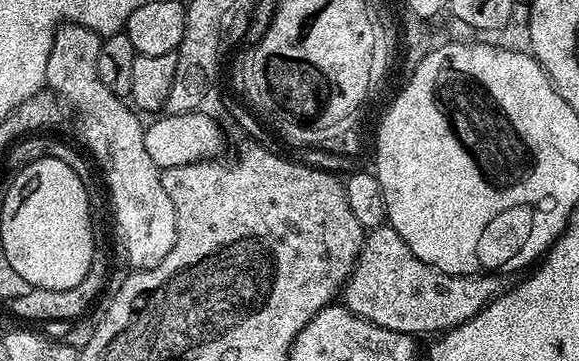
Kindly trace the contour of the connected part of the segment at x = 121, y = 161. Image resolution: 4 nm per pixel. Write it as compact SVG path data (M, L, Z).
M64 22L55 31L47 61L46 85L66 105L68 102L83 121L79 134L87 145L86 153L95 157L94 165L103 169L111 206L115 209L115 230L132 267L152 270L169 256L175 243L175 209L169 196L165 196L160 167L155 166L153 156L145 152L145 126L139 123L140 115L124 99L109 92L109 88L101 84L101 76L97 76L97 52L101 52L102 43L103 38L97 32L76 22Z

